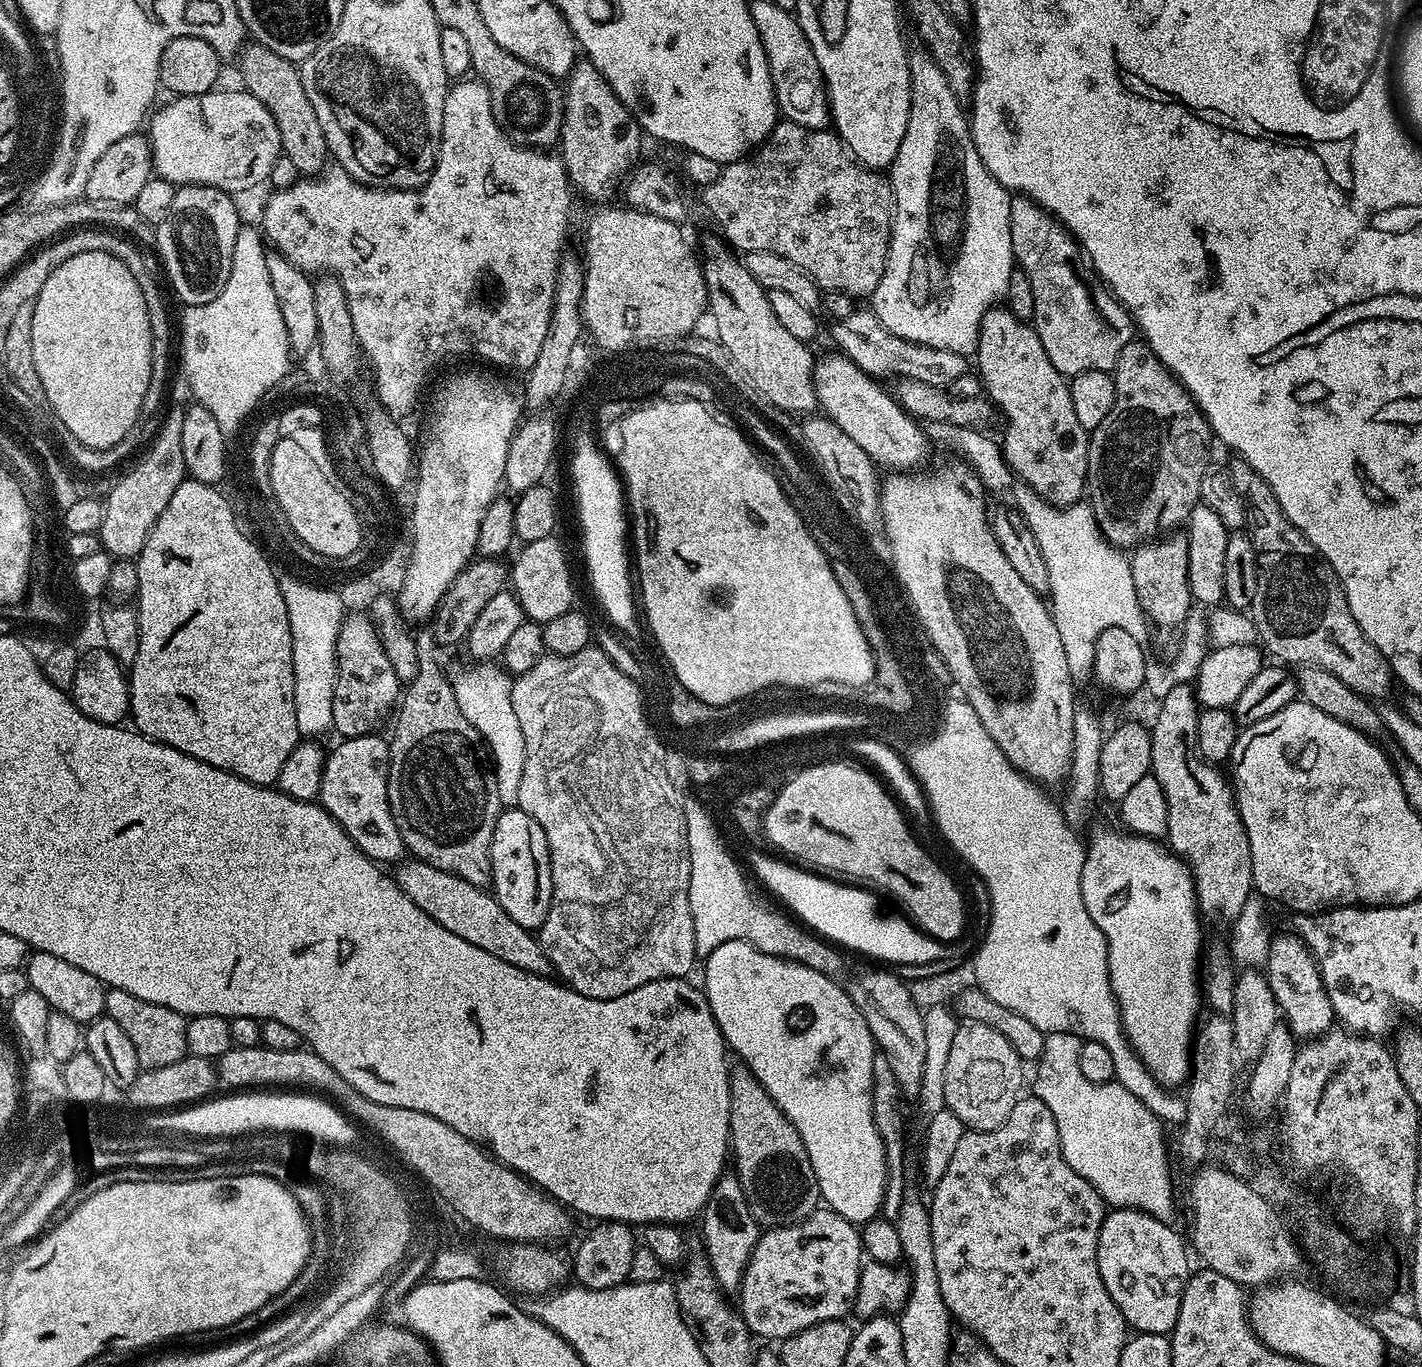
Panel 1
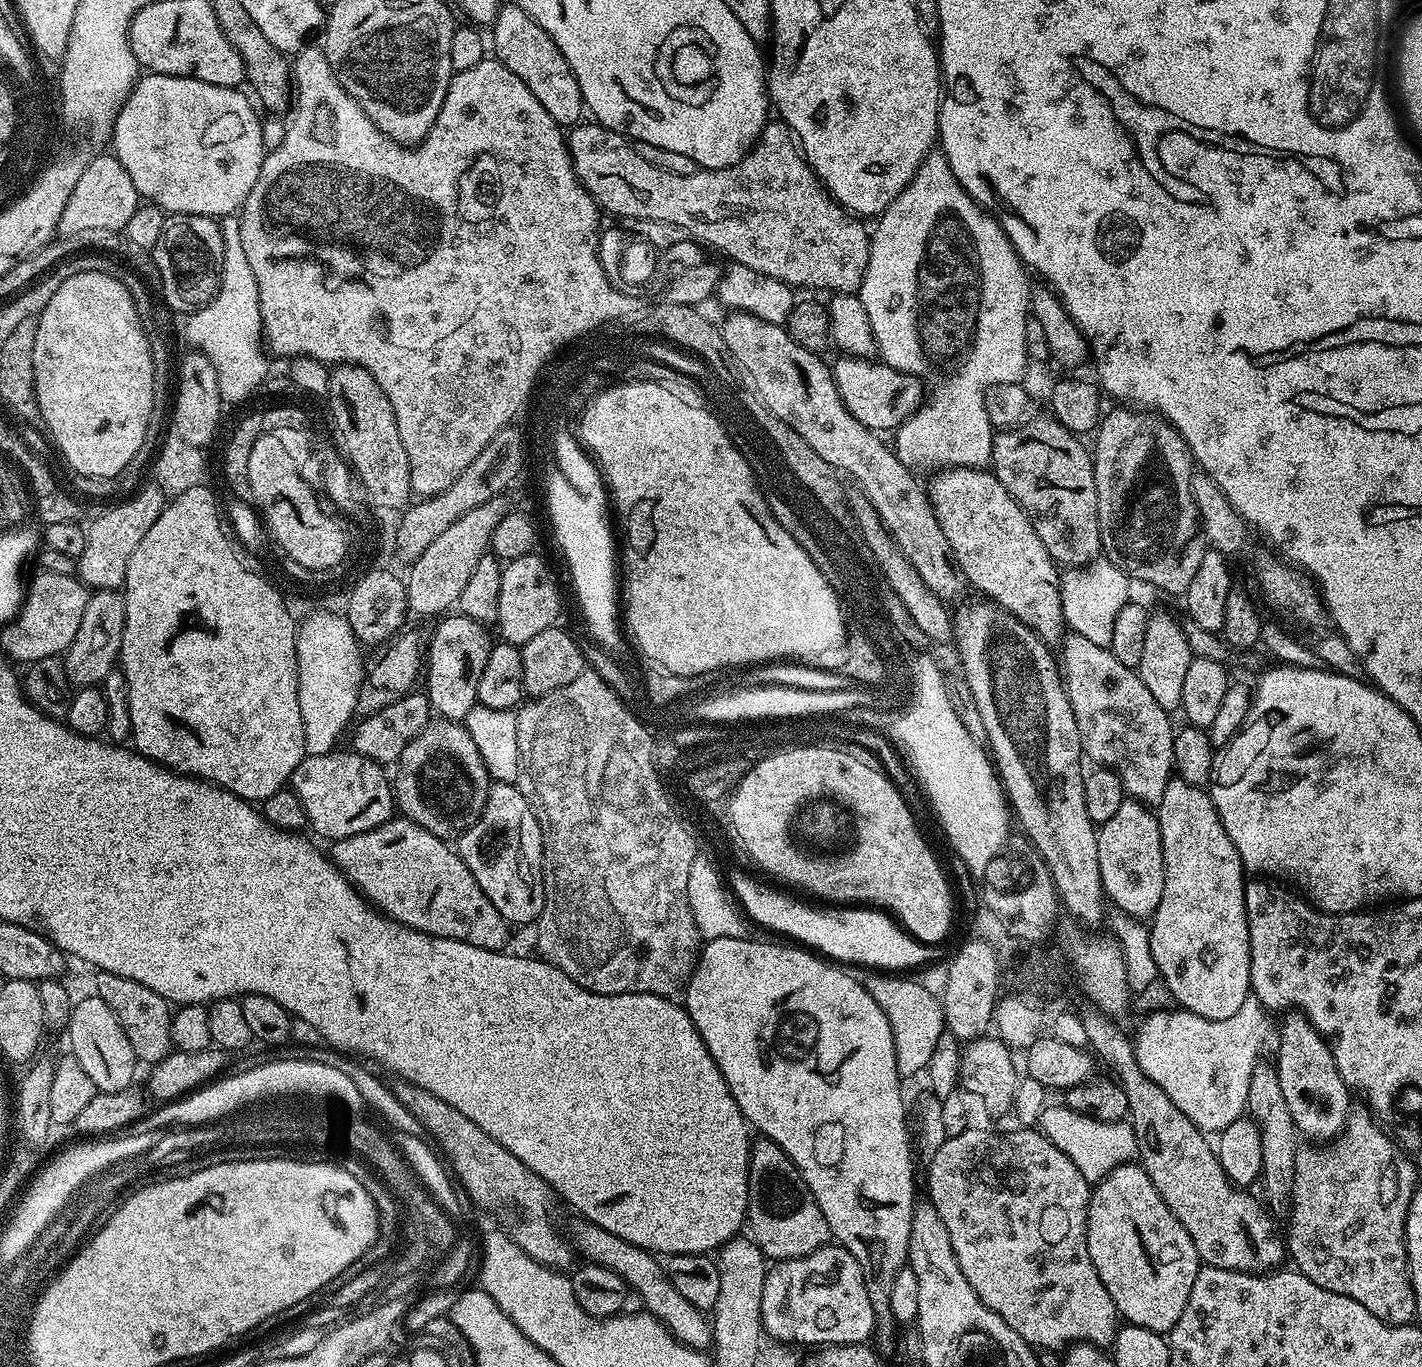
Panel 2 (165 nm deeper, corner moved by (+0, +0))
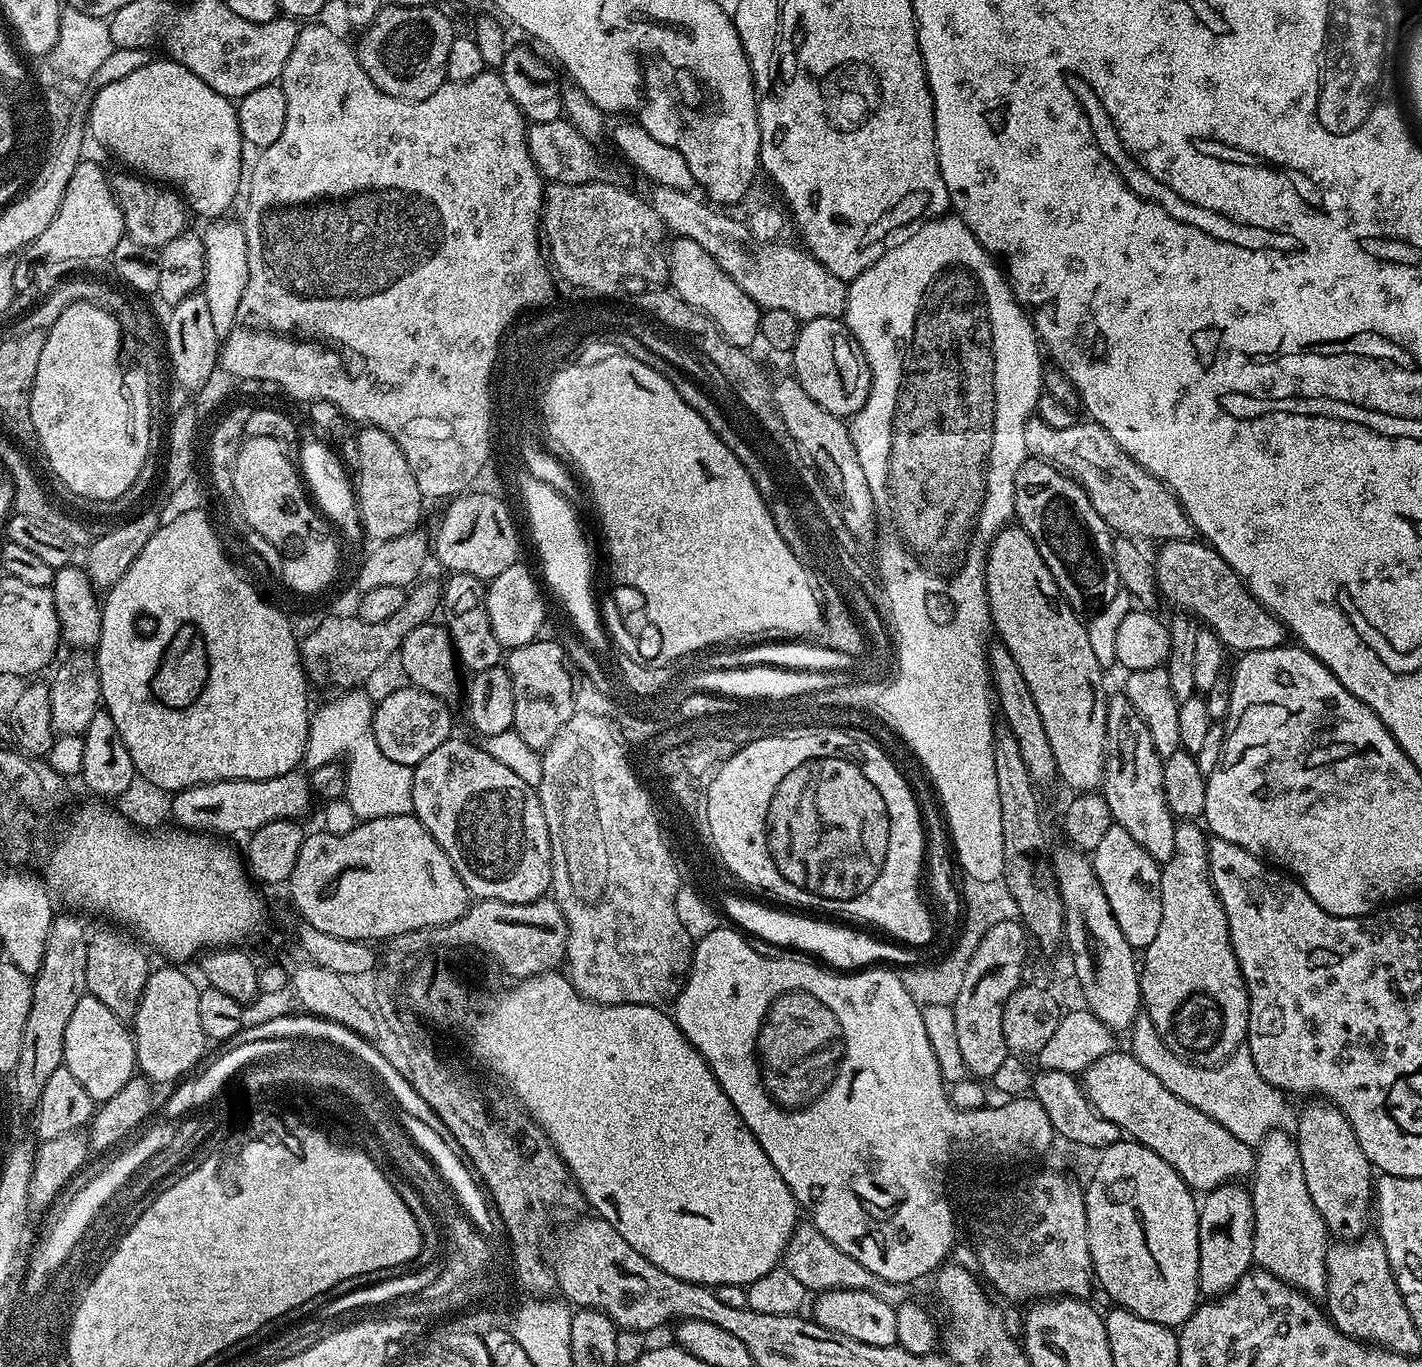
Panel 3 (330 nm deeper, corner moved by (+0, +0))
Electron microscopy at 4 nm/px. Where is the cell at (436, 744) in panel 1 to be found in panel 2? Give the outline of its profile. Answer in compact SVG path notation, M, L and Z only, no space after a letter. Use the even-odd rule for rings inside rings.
M443 718L429 719L428 725L414 737L410 746L402 750L394 771L394 804L399 815L422 826L422 830L428 830L440 840L451 841L459 837L460 833L475 824L484 812L490 777L482 762L482 754L478 754L478 746L474 746L474 738L470 738L463 723Z

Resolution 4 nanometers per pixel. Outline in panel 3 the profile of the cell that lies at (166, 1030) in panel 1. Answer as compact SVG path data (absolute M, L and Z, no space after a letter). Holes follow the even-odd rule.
M100 928L96 933L92 932L87 939L87 995L98 998L98 1002L102 1002L102 1006L106 1006L106 1010L110 1010L110 1014L114 1014L119 1020L131 1021L136 1015L136 1005L140 1003L144 983L148 980L150 971L148 960L144 957L145 949L139 943L131 944L126 937L119 936L108 928Z

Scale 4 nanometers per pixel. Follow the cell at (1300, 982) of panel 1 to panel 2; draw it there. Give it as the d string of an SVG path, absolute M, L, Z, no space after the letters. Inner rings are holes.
M1292 1010L1285 1016L1288 1017L1280 1024L1280 1041L1276 1044L1276 1060L1274 1059L1278 1086L1282 1086L1282 1098L1286 1098L1286 1110L1290 1110L1290 1118L1294 1118L1297 1133L1301 1137L1309 1136L1312 1139L1309 1141L1324 1142L1344 1131L1350 1111L1350 1089L1342 1074L1338 1074L1331 1043L1321 1036L1320 1031L1305 1018L1303 1012Z

